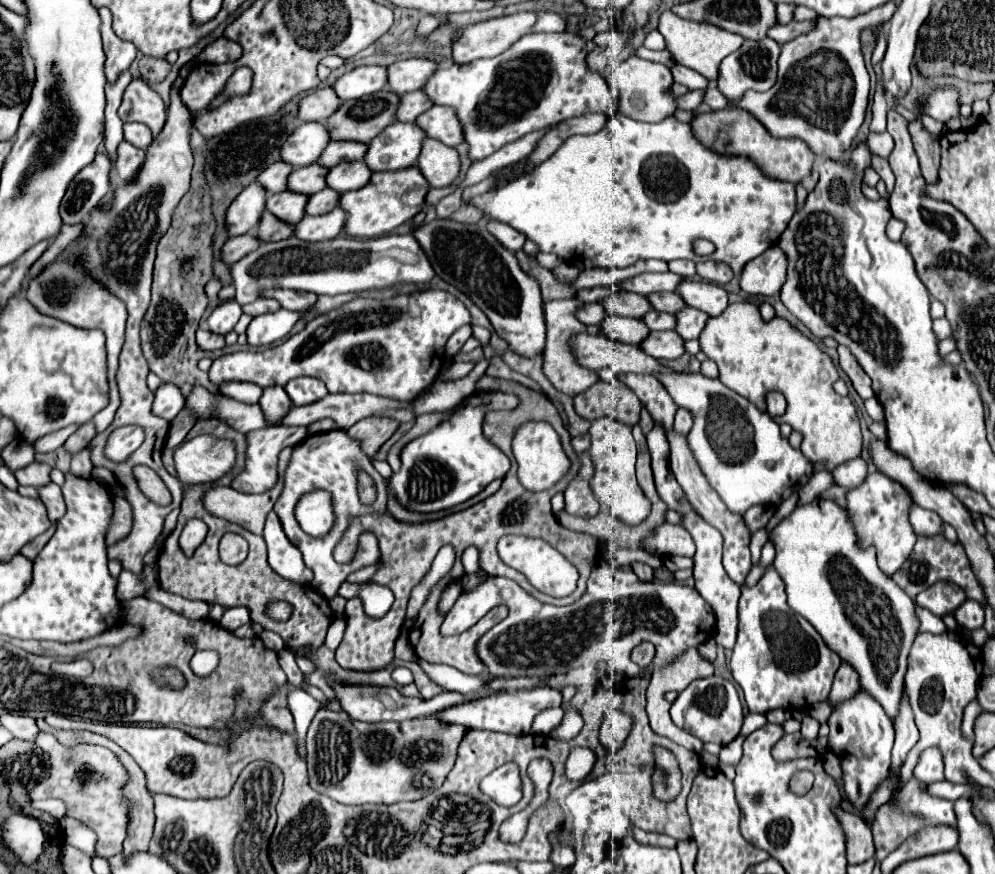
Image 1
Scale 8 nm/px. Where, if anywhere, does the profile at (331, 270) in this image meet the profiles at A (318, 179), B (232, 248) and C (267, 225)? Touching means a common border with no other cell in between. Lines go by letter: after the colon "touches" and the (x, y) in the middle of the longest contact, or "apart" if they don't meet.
A: apart
B: touches (247, 255)
C: touches (278, 240)

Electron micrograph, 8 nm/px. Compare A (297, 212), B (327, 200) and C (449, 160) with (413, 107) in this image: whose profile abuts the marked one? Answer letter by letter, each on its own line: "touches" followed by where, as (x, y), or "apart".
A: apart
B: apart
C: apart

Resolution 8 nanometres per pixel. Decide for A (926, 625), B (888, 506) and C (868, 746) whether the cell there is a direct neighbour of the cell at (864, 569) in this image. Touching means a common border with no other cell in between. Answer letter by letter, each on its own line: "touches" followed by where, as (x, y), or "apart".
A: touches (915, 617)
B: touches (866, 546)
C: touches (878, 700)

